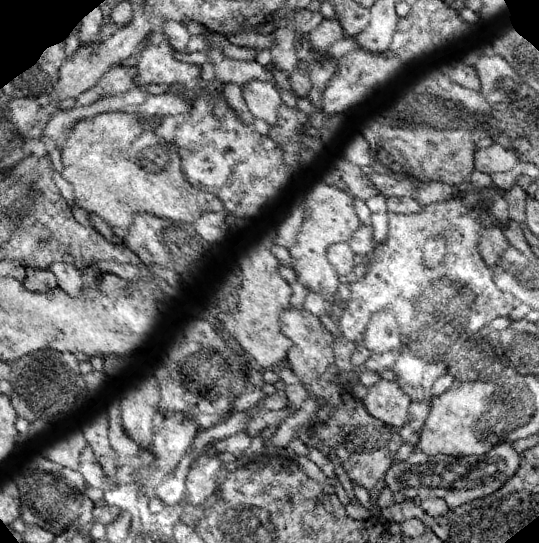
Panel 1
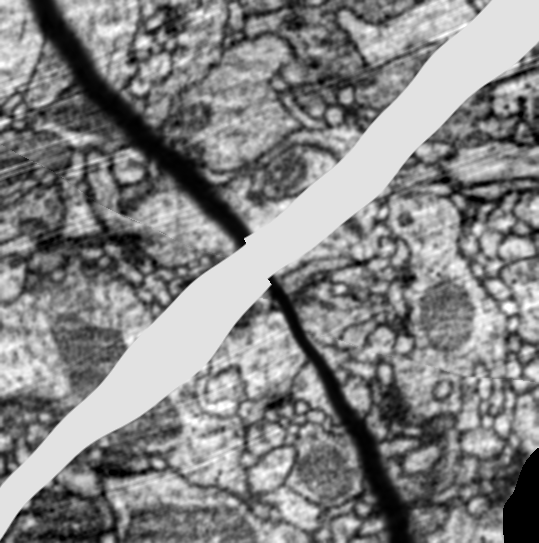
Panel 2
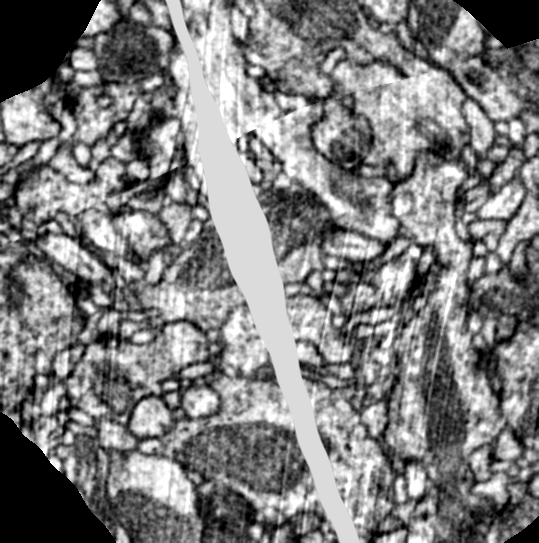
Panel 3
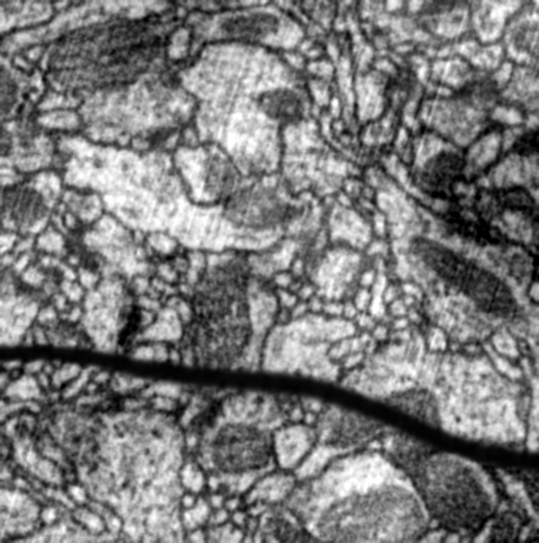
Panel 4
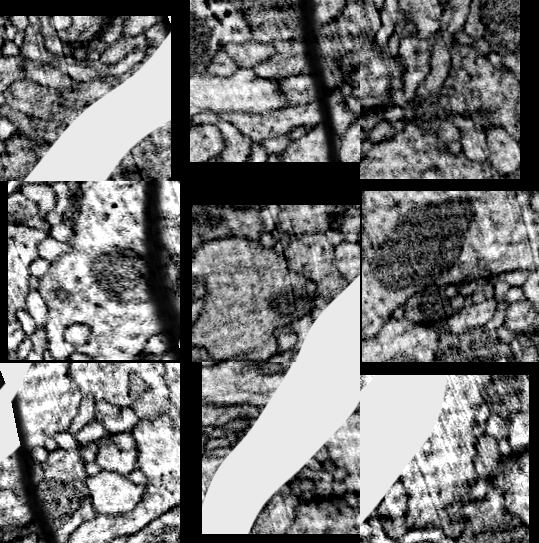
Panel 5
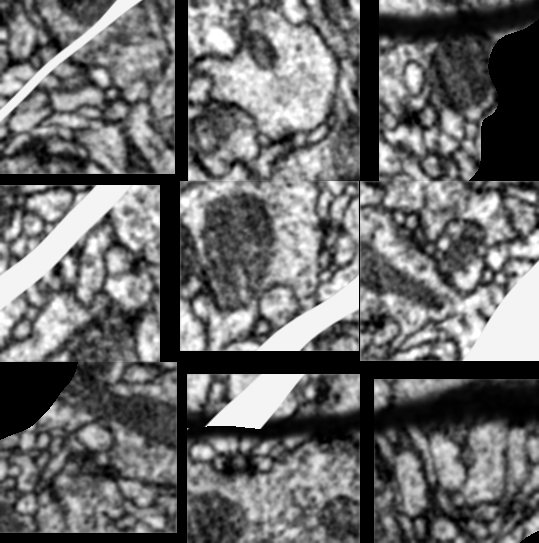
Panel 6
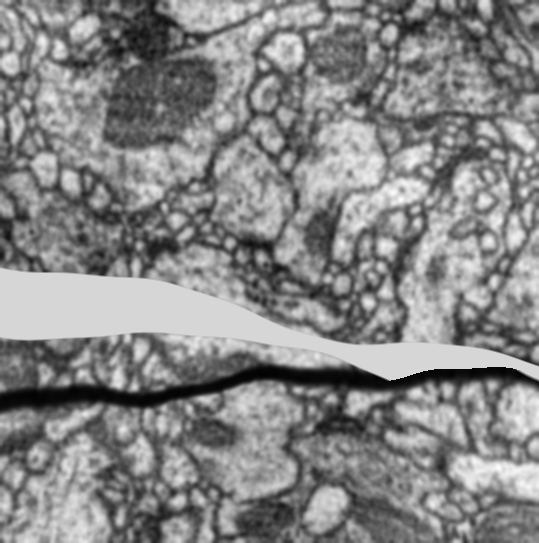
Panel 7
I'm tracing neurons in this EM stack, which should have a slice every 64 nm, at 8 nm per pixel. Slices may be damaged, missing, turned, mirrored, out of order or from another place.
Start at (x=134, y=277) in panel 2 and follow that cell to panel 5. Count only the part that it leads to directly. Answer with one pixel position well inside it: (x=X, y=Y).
(x=382, y=131)

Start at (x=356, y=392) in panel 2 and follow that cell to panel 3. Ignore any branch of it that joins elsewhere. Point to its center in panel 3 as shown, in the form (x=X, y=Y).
(x=68, y=252)

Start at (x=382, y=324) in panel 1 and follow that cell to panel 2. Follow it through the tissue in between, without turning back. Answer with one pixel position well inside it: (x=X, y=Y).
(x=262, y=437)

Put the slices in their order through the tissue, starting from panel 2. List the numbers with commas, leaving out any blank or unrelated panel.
2, 5, 7, 4, 3, 6, 1

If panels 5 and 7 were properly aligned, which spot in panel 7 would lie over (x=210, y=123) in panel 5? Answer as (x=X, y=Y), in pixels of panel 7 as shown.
(x=488, y=440)

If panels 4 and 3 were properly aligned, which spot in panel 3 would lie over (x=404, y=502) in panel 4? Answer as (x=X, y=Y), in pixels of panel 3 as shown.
(x=186, y=539)

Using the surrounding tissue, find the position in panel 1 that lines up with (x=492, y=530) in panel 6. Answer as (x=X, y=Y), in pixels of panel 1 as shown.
(x=116, y=466)

